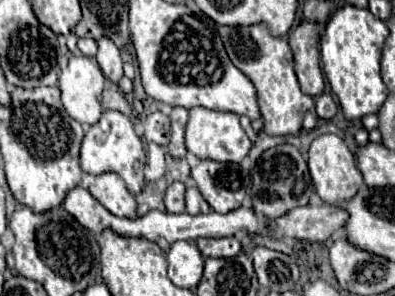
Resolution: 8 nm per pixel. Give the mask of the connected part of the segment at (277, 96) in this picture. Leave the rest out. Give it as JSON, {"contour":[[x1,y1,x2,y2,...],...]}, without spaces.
{"contour":[[265,22,253,26,219,26,219,36,231,58,231,62,253,82,257,88,261,116,265,120,265,132,271,136,299,134,301,122,307,110,313,108,313,98,307,96,295,76,293,50,285,38,271,36]]}

